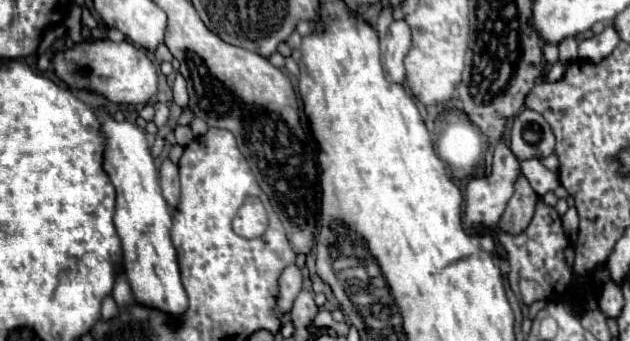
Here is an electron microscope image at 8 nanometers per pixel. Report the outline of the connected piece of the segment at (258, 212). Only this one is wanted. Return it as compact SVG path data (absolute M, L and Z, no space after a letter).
M248 197L232 223L234 233L238 233L240 237L260 237L266 231L266 225L268 215L258 197Z

